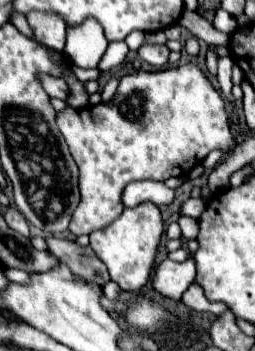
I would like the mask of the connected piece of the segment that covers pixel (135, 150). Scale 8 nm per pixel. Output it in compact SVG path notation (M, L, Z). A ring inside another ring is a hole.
M185 64L161 72L133 72L119 80L119 88L109 102L87 106L83 110L63 108L55 116L57 126L69 146L69 152L79 168L79 192L81 202L71 216L69 232L73 236L91 234L105 228L123 212L123 188L133 180L167 180L171 176L185 176L195 164L201 164L205 156L221 148L225 154L231 152L233 136L229 130L229 116L225 112L223 98L211 86L209 78L195 66Z

